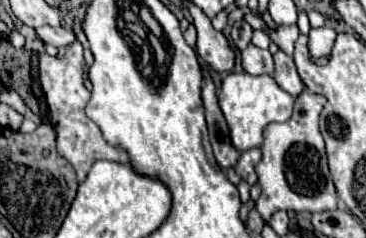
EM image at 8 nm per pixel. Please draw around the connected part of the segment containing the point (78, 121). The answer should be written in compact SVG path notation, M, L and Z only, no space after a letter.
M78 41L69 47L61 59L56 59L46 52L39 56L39 79L42 90L46 94L46 102L48 102L50 124L58 134L58 152L74 166L78 180L82 182L82 180L86 180L88 170L94 162L110 160L110 162L118 162L118 164L128 164L128 154L120 148L110 146L102 138L100 128L90 118L86 118L84 106L90 100L90 92L84 86L84 48Z

